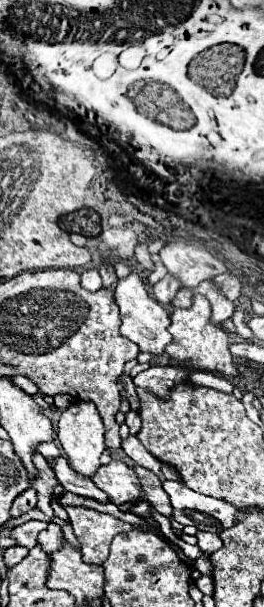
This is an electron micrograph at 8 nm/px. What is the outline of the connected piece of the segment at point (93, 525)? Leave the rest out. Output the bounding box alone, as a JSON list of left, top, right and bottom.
[66,507,138,563]

